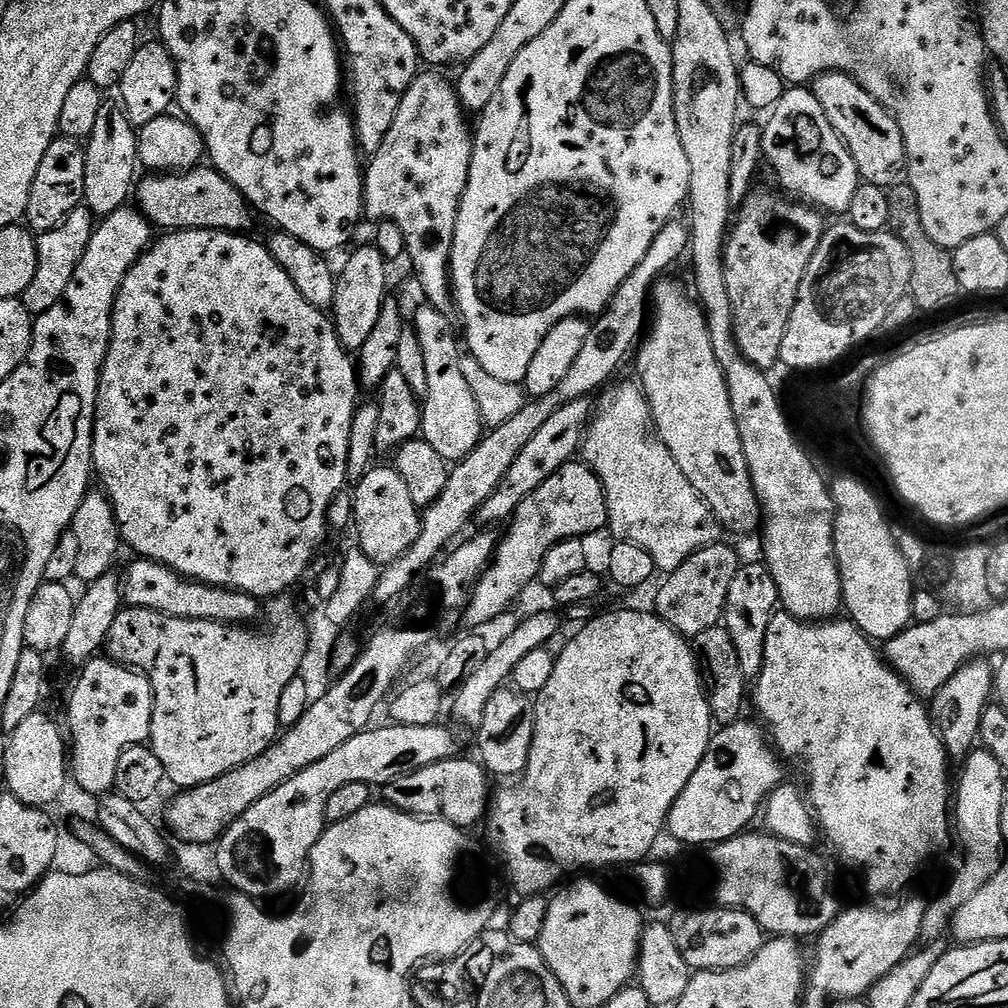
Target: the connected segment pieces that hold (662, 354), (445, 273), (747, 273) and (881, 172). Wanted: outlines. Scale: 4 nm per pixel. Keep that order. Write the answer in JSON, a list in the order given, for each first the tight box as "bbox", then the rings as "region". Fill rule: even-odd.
[{"bbox":[634,278,762,532],"region":[[[661,278],[652,287],[650,327],[634,356],[636,372],[640,375],[638,383],[648,400],[659,439],[670,450],[678,470],[686,474],[690,486],[694,486],[694,490],[707,502],[708,509],[716,515],[721,529],[752,532],[756,528],[757,531],[762,524],[760,499],[756,497],[752,485],[752,475],[742,450],[742,438],[738,434],[738,422],[734,422],[734,410],[730,406],[724,371],[718,358],[714,358],[708,319],[690,292],[688,297],[687,290],[678,281],[668,279],[672,278]]]},{"bbox":[364,70,474,317],"region":[[[424,70],[416,75],[410,90],[406,90],[402,98],[402,106],[398,106],[398,114],[394,118],[394,126],[390,126],[390,134],[386,134],[386,142],[382,142],[382,146],[371,153],[369,160],[372,161],[369,164],[367,161],[364,174],[364,216],[372,219],[372,222],[392,220],[398,230],[402,230],[406,260],[412,263],[416,271],[416,280],[424,291],[423,299],[442,314],[451,317],[454,312],[454,293],[450,283],[452,243],[458,210],[468,185],[474,132],[470,124],[468,128],[469,117],[460,105],[455,87],[432,72],[435,71]]]},{"bbox":[724,190,826,370],"region":[[[759,190],[749,192],[744,203],[739,205],[738,215],[731,225],[724,246],[724,277],[734,310],[736,341],[744,359],[761,370],[780,362],[782,338],[786,338],[786,326],[790,322],[790,314],[794,310],[802,278],[826,231],[825,217],[817,209],[803,202],[797,202],[779,191],[776,192],[759,192]]]},{"bbox":[810,72,906,188],"region":[[[824,72],[812,81],[810,90],[818,98],[818,106],[822,106],[830,126],[834,126],[840,141],[850,150],[861,181],[880,188],[895,185],[906,168],[904,139],[896,117],[844,72]]]}]

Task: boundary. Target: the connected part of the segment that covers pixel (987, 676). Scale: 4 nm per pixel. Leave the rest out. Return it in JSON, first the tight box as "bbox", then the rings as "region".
{"bbox":[930,658,994,758],"region":[[[976,658],[964,665],[938,690],[930,700],[930,715],[936,731],[940,733],[940,741],[948,751],[949,757],[963,758],[973,751],[980,734],[982,714],[988,709],[994,696],[994,668],[983,659]]]}

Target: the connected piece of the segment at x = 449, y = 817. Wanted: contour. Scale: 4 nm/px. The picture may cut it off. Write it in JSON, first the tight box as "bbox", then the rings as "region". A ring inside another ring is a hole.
{"bbox":[383,759,490,830],"region":[[[460,759],[434,762],[430,766],[422,766],[422,770],[414,770],[414,774],[402,774],[402,778],[394,778],[389,784],[383,785],[383,803],[411,816],[445,820],[459,828],[472,830],[479,820],[481,823],[485,819],[490,807],[490,777],[483,764],[475,759]]]}

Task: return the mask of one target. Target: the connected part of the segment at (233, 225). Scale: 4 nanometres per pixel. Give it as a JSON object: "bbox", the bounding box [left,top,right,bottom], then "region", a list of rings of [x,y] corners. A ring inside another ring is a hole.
{"bbox":[134,166,253,233],"region":[[[197,166],[175,174],[148,174],[139,181],[134,200],[152,225],[160,230],[205,228],[219,232],[247,233],[252,224],[253,209],[242,193],[211,166]]]}

